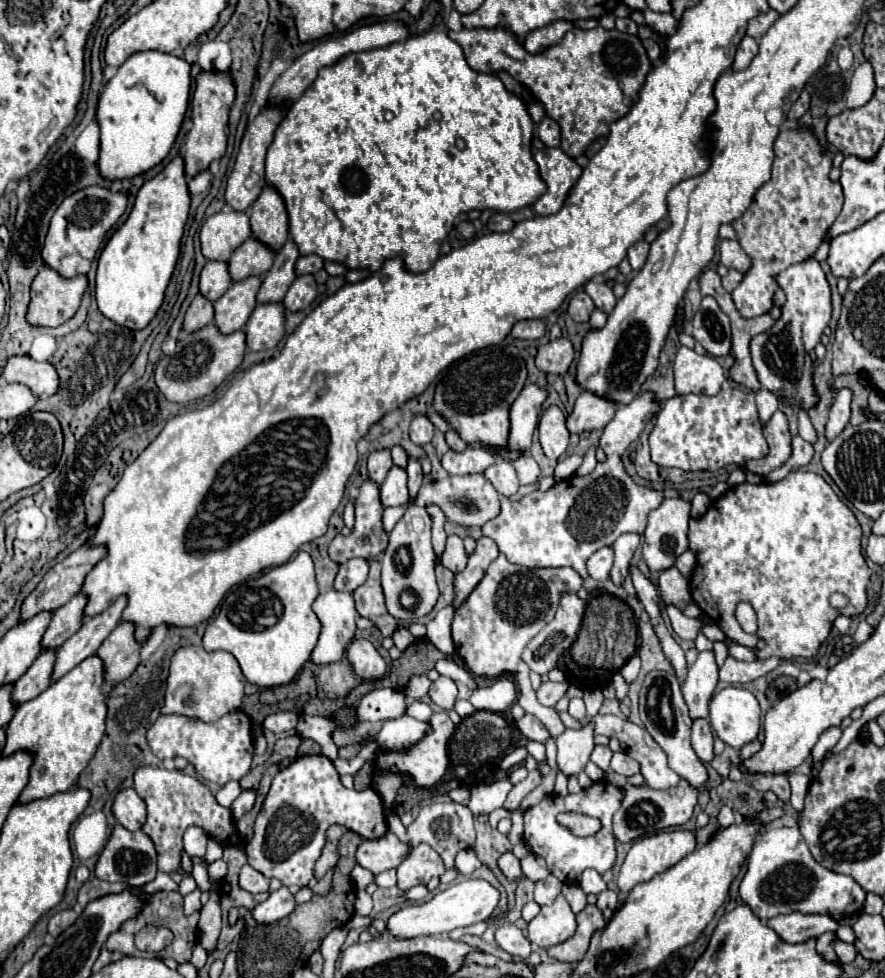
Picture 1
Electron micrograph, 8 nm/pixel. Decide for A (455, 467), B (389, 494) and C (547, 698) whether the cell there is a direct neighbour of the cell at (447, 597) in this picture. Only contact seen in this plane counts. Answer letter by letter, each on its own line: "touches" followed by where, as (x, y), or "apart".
A: apart
B: apart
C: apart

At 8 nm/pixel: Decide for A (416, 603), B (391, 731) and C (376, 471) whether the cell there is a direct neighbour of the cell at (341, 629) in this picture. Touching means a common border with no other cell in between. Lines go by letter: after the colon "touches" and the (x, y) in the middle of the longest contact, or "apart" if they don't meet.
A: apart
B: apart
C: apart

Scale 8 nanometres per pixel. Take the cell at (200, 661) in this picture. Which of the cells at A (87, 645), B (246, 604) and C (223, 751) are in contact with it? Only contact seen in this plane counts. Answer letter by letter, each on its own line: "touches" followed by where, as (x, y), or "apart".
A: apart
B: touches (231, 654)
C: touches (199, 718)

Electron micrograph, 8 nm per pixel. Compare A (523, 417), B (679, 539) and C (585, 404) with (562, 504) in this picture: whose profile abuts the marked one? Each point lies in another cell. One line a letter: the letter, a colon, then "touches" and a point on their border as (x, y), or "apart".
A: apart
B: touches (649, 513)
C: touches (612, 418)

